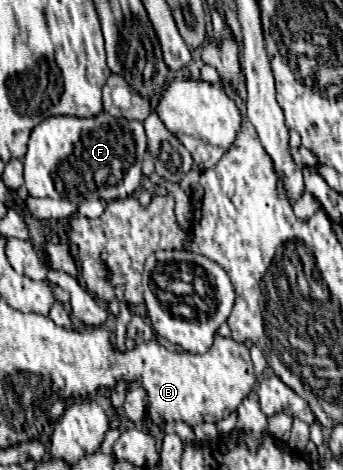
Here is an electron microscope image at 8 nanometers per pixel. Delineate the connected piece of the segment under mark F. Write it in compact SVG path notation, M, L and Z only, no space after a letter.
M102 111L96 117L80 119L70 115L48 117L40 125L34 127L28 143L28 153L24 157L24 185L30 197L52 197L52 199L70 199L74 203L82 203L82 199L126 199L136 189L142 187L142 163L148 149L148 139L144 131L144 123L136 119L112 117L108 111Z

